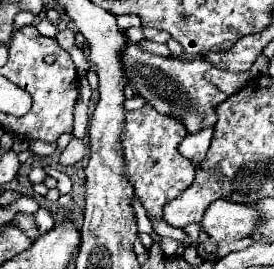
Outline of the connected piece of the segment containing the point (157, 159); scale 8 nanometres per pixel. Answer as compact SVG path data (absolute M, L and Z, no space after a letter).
M149 104L145 110L125 114L123 150L127 160L127 176L135 188L135 196L141 200L145 212L153 218L161 216L163 206L185 192L195 180L195 166L187 158L177 154L179 142L187 136L185 126L173 118L157 114Z

